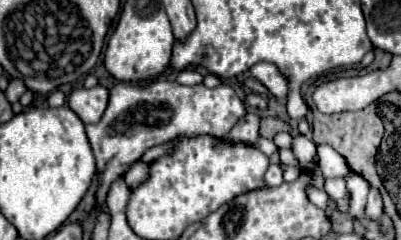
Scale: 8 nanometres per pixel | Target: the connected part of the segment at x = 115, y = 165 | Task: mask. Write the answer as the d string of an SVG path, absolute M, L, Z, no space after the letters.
M153 79L145 83L115 83L109 89L109 105L99 123L87 125L87 137L97 159L99 191L97 199L103 205L107 187L115 175L125 175L125 171L139 161L145 149L173 141L177 135L215 135L225 137L239 117L245 115L243 101L229 85L219 85L207 89L205 85L181 85L169 79Z

